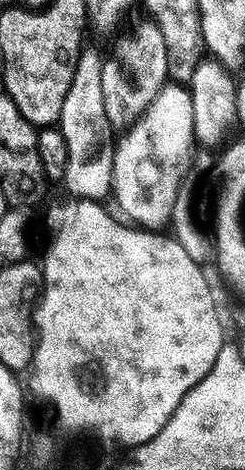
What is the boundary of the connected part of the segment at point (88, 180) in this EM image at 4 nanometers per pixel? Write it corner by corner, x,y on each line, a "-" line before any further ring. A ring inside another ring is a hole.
90,45
83,48
58,122
66,149
65,177
62,180
62,185
67,189
65,192
73,198
94,202
101,202
111,194
112,161
116,146
112,137
112,122
106,115
102,97
103,63
103,53

